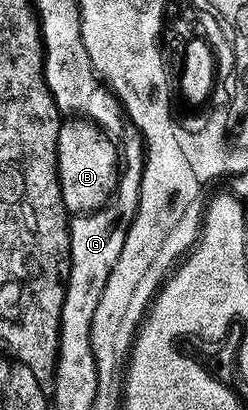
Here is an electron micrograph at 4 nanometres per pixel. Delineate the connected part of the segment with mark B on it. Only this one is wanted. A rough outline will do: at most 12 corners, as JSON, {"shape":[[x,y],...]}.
{"shape":[[77,117],[58,128],[64,210],[102,210],[117,185],[117,149]]}

